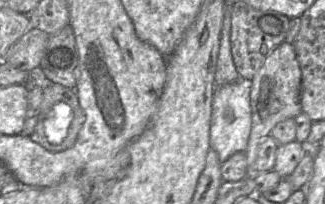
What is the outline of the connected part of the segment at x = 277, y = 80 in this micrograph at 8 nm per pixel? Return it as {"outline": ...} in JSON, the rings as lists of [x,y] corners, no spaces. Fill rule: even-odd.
{"outline":[[[283,42],[279,46],[277,46],[275,49],[271,51],[271,53],[266,57],[264,63],[262,64],[261,68],[258,70],[258,72],[255,74],[255,76],[252,79],[252,84],[251,84],[251,91],[250,91],[250,104],[251,104],[251,117],[252,117],[252,126],[251,126],[251,133],[249,136],[248,144],[247,144],[247,149],[245,151],[246,155],[246,160],[247,160],[247,168],[248,168],[248,176],[254,176],[255,174],[260,174],[260,173],[255,173],[254,172],[254,163],[257,158],[257,153],[258,149],[260,146],[260,143],[268,136],[270,136],[272,129],[280,122],[287,120],[289,118],[295,119],[298,115],[302,113],[302,108],[301,108],[301,69],[299,62],[297,60],[296,52],[294,49],[294,46],[292,43],[287,43]]]}

